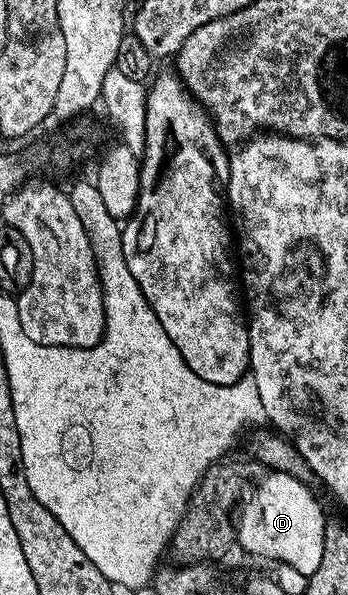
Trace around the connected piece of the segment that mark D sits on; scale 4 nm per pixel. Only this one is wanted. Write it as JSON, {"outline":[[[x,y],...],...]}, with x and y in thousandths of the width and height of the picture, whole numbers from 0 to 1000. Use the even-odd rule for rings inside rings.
{"outline":[[[782,792],[759,797],[730,820],[733,840],[721,854],[698,866],[698,874],[681,879],[681,913],[690,921],[701,919],[721,933],[747,933],[756,939],[793,939],[825,953],[839,953],[862,970],[897,966],[922,950],[922,929],[928,928],[928,882],[934,864],[928,852],[905,840],[897,820],[862,805],[842,803],[805,792]]]}

